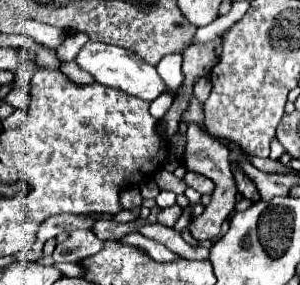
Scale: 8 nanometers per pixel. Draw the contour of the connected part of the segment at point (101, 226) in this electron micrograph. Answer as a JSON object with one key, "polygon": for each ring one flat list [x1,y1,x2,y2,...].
{"polygon":[[153,207,151,209,151,215,149,219,135,219,135,221,129,221,129,223,117,223,117,221,97,221,95,227,93,227,93,233,101,239,101,241,107,241,107,239,121,239,123,235,129,235,129,233,135,233,139,231,143,225,151,225,151,223,157,223,157,215,159,215,161,207]]}

